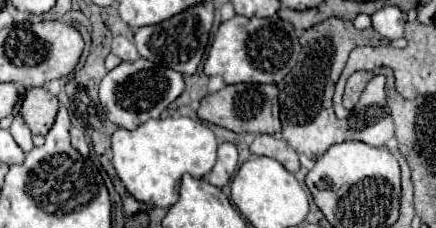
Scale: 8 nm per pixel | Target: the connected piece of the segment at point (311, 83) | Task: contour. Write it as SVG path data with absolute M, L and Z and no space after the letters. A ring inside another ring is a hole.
M330 17L302 33L300 59L296 67L278 83L282 137L296 153L306 155L310 159L318 159L334 143L362 141L372 147L382 147L394 135L386 93L382 93L382 99L360 99L358 107L354 107L350 111L350 117L344 121L340 121L332 109L332 91L342 73L342 67L348 61L350 51L358 45L380 45L380 43L384 41L376 39L374 29L358 31L352 25L352 21L344 21L338 17Z

